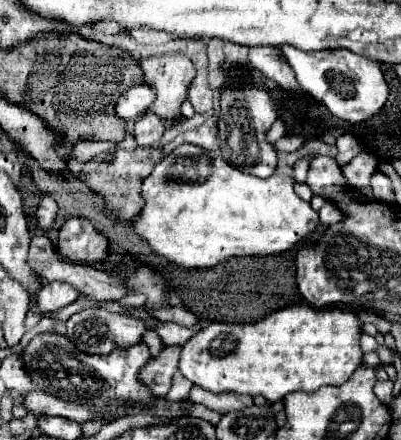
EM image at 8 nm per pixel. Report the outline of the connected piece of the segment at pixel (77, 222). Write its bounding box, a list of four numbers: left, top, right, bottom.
[57,216,109,262]

